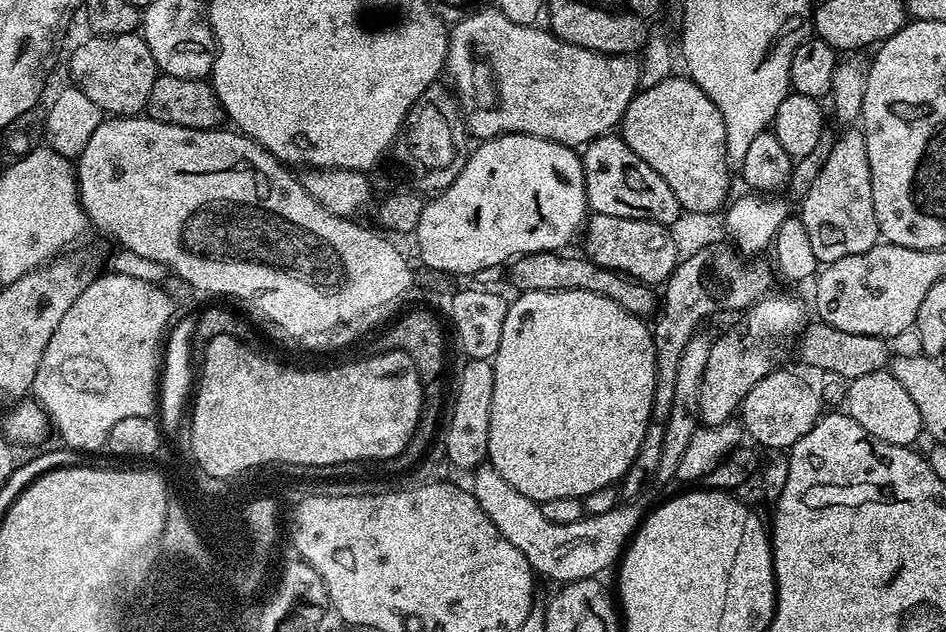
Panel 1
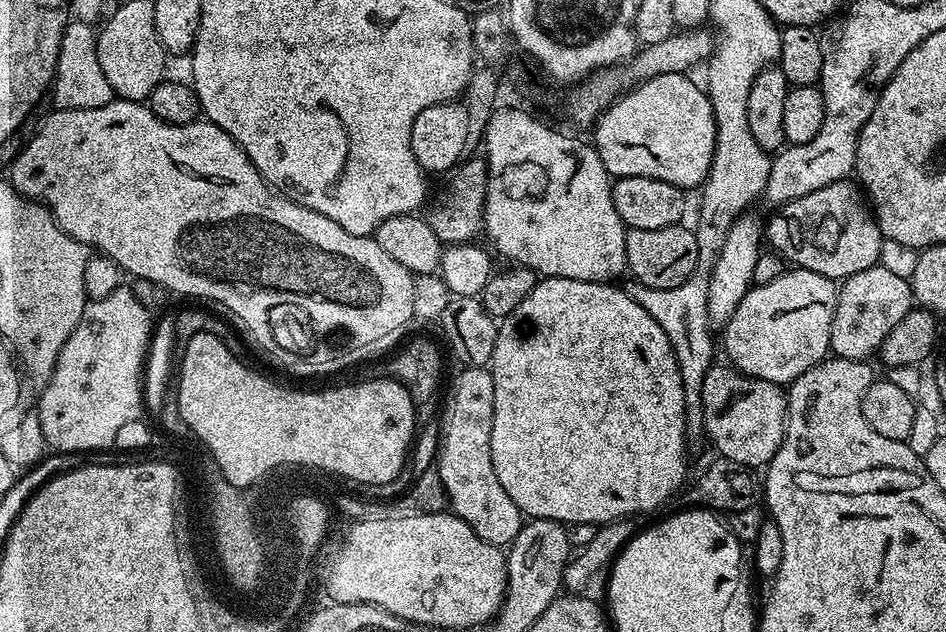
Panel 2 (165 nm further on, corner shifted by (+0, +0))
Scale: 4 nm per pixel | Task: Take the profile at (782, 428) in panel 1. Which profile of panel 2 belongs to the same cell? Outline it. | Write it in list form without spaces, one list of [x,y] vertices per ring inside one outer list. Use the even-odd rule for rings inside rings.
[[[724,362],[713,363],[712,369],[702,382],[702,410],[704,411],[704,432],[712,439],[719,455],[730,462],[738,462],[753,470],[763,469],[772,461],[774,454],[784,441],[784,425],[788,422],[788,397],[785,389],[774,382],[744,376],[739,370]]]

